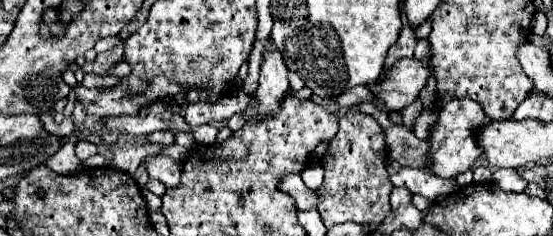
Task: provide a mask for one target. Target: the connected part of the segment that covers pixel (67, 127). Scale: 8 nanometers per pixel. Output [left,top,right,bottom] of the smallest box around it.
[39,116,75,136]

